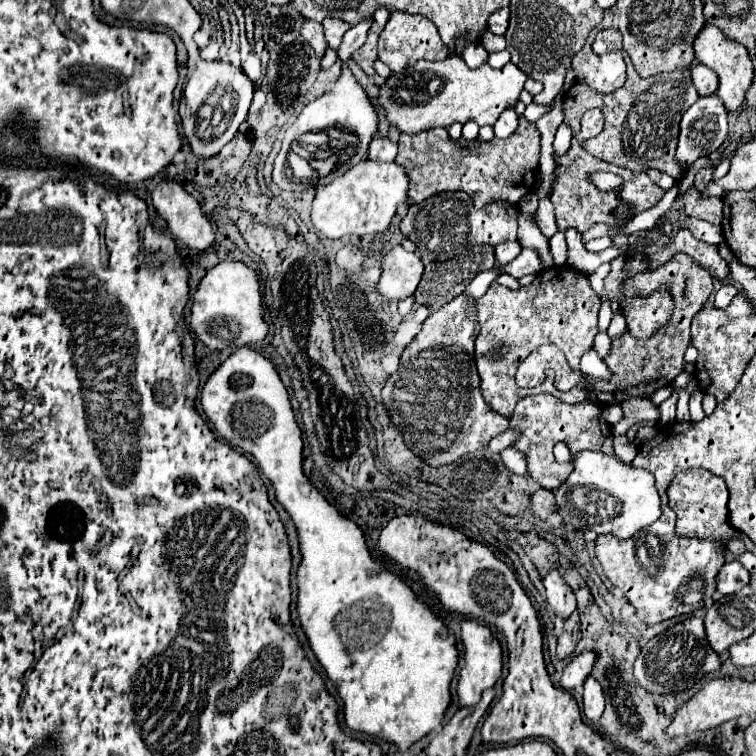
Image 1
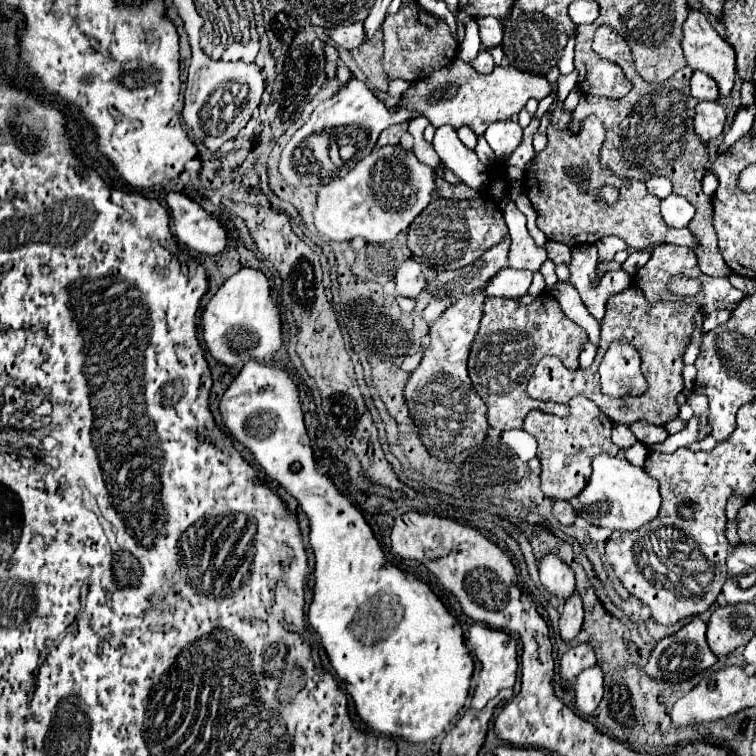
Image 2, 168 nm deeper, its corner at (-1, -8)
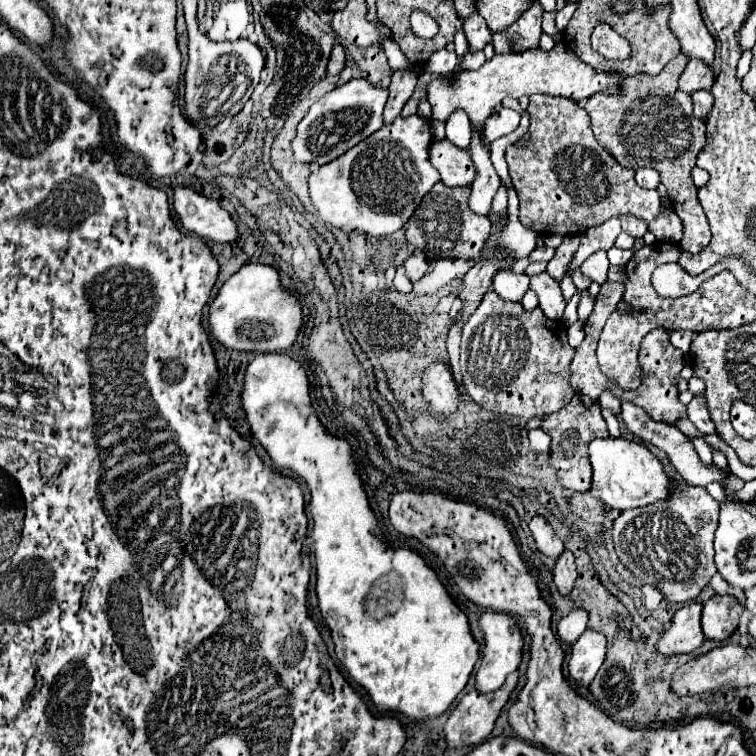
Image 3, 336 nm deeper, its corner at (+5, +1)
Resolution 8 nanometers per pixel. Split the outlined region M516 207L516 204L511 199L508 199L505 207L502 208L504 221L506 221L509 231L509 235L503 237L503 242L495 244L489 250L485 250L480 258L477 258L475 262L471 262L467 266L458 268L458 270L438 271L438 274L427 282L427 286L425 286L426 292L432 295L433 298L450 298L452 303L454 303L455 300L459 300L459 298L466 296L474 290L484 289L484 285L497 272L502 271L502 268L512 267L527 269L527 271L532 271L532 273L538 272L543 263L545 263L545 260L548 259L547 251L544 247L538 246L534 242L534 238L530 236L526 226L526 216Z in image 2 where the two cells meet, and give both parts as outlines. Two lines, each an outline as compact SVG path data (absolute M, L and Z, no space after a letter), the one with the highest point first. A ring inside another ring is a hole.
M508 199L505 207L502 208L504 221L506 221L511 238L507 254L508 267L527 269L535 273L548 259L548 254L544 247L534 242L526 226L526 216L516 207L516 204Z
M509 235L503 237L503 242L485 250L475 262L458 270L438 271L438 274L427 282L425 290L433 298L450 298L452 303L473 292L484 289L484 285L508 267L507 254L511 244Z

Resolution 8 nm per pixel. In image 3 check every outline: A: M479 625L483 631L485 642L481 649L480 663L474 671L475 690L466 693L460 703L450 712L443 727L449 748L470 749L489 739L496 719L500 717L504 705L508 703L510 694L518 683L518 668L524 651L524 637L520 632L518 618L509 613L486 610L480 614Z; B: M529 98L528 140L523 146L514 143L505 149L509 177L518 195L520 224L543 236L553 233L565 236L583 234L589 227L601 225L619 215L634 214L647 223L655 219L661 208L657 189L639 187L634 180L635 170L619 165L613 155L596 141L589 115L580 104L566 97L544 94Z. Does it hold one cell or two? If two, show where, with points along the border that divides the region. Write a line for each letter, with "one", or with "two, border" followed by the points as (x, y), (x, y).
A: two, border (517, 670), (514, 670), (495, 690), (487, 692), (474, 690)
B: one

